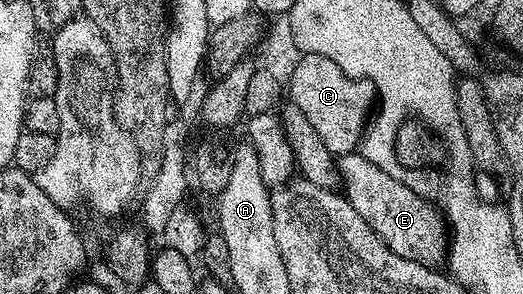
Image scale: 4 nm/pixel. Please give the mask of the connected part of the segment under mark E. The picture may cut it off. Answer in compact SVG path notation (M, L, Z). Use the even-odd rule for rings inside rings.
M361 151L345 152L336 161L341 176L340 188L352 210L372 226L388 247L418 264L438 266L441 260L443 263L448 252L448 228L444 220L442 225L441 218L437 216L439 213L429 199L418 196L402 182L396 182L392 174L384 174L384 170L368 162Z

